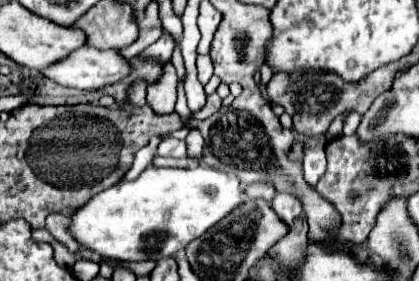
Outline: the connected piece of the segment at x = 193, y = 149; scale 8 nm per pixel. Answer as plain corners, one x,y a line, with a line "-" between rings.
192,128
190,134
186,136
186,142
188,142
188,156
190,156
192,160
196,160
196,158
202,154
202,144
204,144
202,134

